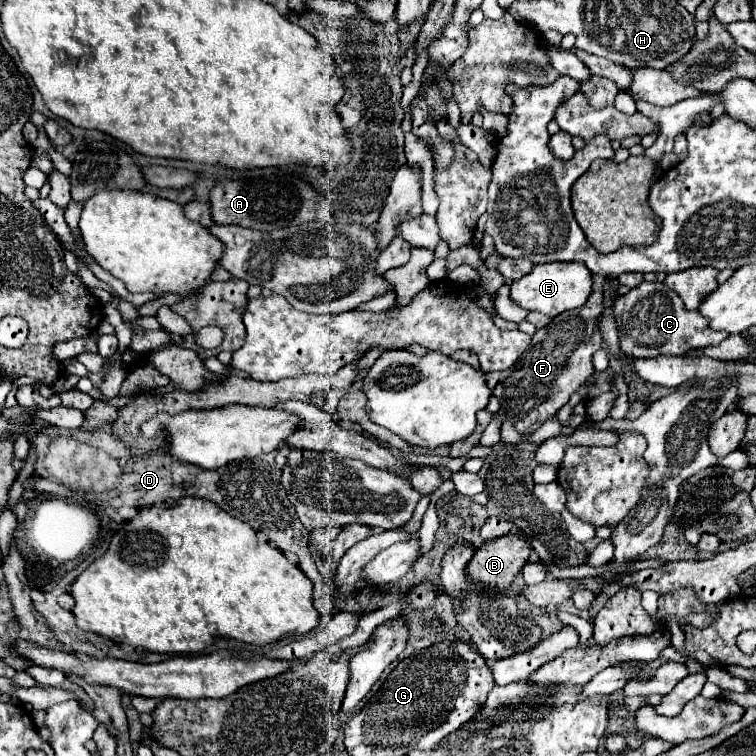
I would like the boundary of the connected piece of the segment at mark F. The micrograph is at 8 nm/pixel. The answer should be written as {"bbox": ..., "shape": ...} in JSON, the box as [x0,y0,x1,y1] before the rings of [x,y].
{"bbox":[486,291,602,437],"shape":[[[592,291],[586,305],[574,311],[564,311],[550,325],[536,331],[530,347],[522,357],[504,371],[486,373],[492,393],[500,401],[500,411],[512,421],[514,429],[530,437],[544,421],[554,417],[570,395],[594,373],[592,355],[602,347],[598,333],[598,315],[602,313],[602,291]]]}

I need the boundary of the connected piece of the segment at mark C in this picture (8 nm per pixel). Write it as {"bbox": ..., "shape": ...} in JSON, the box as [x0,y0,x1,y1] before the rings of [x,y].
{"bbox":[614,283,728,357],"shape":[[[640,283],[630,289],[626,295],[620,295],[614,305],[614,317],[618,321],[620,347],[626,355],[632,357],[650,357],[650,355],[684,355],[692,349],[704,349],[718,345],[728,337],[728,333],[712,331],[710,321],[700,315],[700,311],[688,311],[678,297],[664,283]]]}

